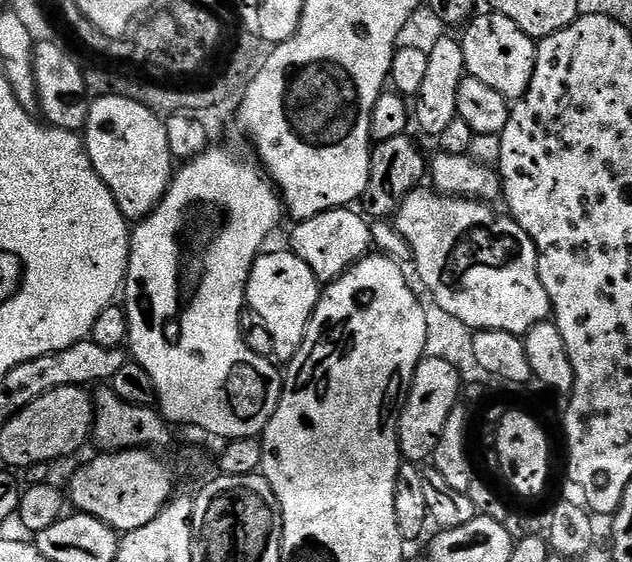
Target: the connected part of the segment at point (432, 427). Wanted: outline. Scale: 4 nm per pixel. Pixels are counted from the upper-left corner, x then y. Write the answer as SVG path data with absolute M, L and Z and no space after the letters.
M439 357L422 359L415 369L397 417L397 440L402 460L418 465L432 460L439 437L443 437L443 429L447 429L447 417L451 417L458 407L462 395L463 375L460 372Z

